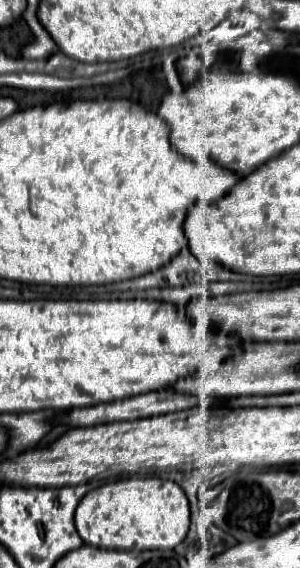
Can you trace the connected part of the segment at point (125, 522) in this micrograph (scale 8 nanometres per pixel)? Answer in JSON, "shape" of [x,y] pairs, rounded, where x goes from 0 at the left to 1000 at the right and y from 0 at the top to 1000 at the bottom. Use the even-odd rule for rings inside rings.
{"shape":[[[423,840],[297,864],[257,900],[250,924],[277,956],[343,967],[583,967],[630,935],[630,882],[577,847]]]}

